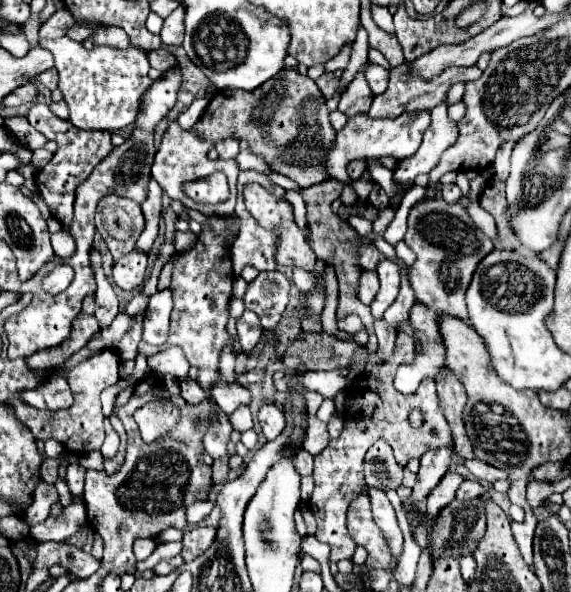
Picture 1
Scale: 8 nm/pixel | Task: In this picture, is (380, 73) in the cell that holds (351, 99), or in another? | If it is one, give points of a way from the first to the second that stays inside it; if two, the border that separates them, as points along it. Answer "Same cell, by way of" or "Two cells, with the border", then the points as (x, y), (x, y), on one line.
Two cells, with the border (367, 65), (365, 77), (367, 78), (370, 90), (373, 92), (373, 95), (375, 97)

